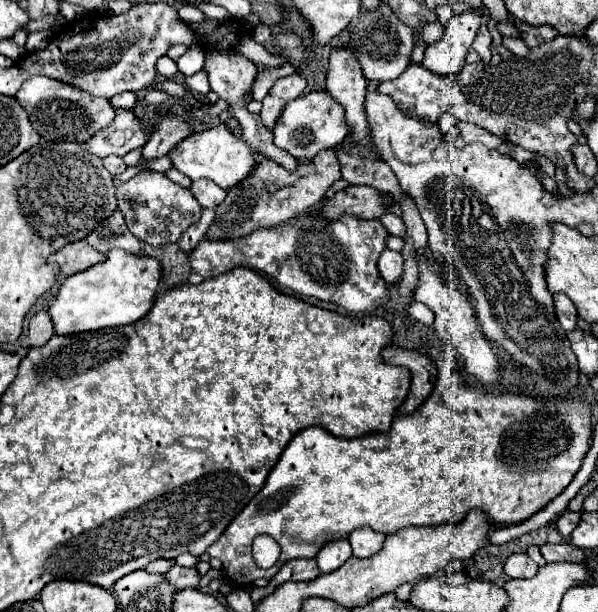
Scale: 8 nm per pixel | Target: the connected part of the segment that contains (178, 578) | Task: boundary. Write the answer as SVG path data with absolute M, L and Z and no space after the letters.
M173 566L169 572L169 582L175 584L175 588L183 590L183 588L199 588L199 580L201 574L197 572L197 568L183 568L183 566Z

